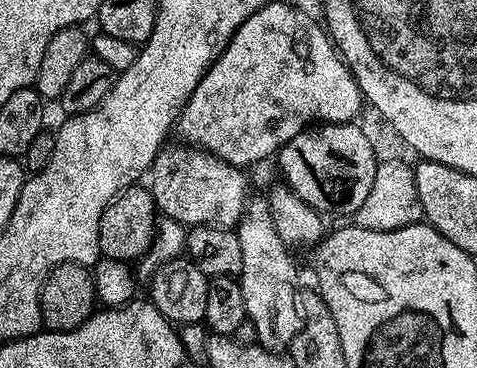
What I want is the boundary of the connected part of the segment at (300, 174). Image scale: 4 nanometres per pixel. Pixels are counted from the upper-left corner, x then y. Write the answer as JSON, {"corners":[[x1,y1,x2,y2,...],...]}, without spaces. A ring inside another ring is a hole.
{"corners":[[329,122,306,128,278,151,283,181,321,215,355,215,374,184,378,155,372,142,352,122]]}

